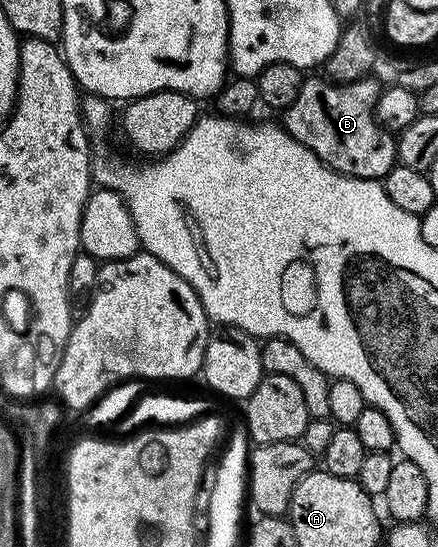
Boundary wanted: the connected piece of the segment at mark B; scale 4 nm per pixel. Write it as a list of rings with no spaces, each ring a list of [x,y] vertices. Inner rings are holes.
[[[368,75],[359,81],[345,81],[336,83],[322,76],[308,76],[301,87],[301,95],[293,99],[293,103],[282,114],[282,128],[293,139],[297,139],[306,149],[312,149],[319,160],[334,173],[341,173],[345,177],[360,177],[366,181],[379,181],[397,164],[399,147],[396,134],[384,129],[375,117],[377,99],[381,92],[381,85],[374,81],[374,76]]]

